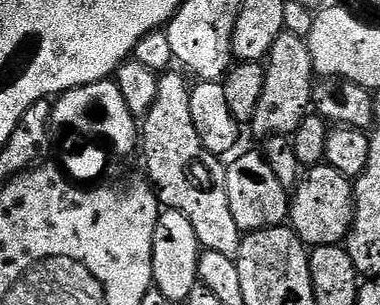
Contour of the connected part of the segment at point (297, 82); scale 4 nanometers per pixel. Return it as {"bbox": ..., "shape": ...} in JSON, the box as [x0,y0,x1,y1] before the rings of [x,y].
{"bbox":[251,34,315,139],"shape":[[[281,34],[269,53],[265,66],[263,96],[259,96],[259,108],[255,108],[251,123],[251,129],[258,134],[259,139],[292,136],[305,115],[310,113],[314,85],[315,75],[308,41],[294,34]]]}

